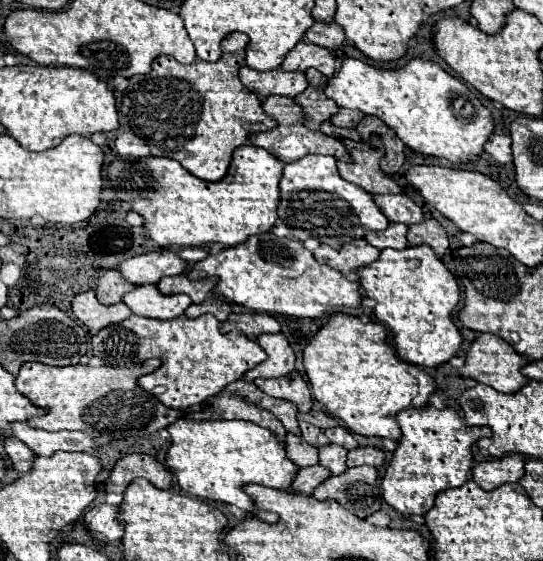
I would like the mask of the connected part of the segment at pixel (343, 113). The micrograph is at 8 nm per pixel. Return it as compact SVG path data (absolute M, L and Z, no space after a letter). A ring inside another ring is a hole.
M340 108L338 114L334 114L330 120L332 124L336 126L344 126L344 128L356 128L358 122L362 120L362 112L360 110L346 110L346 108Z

